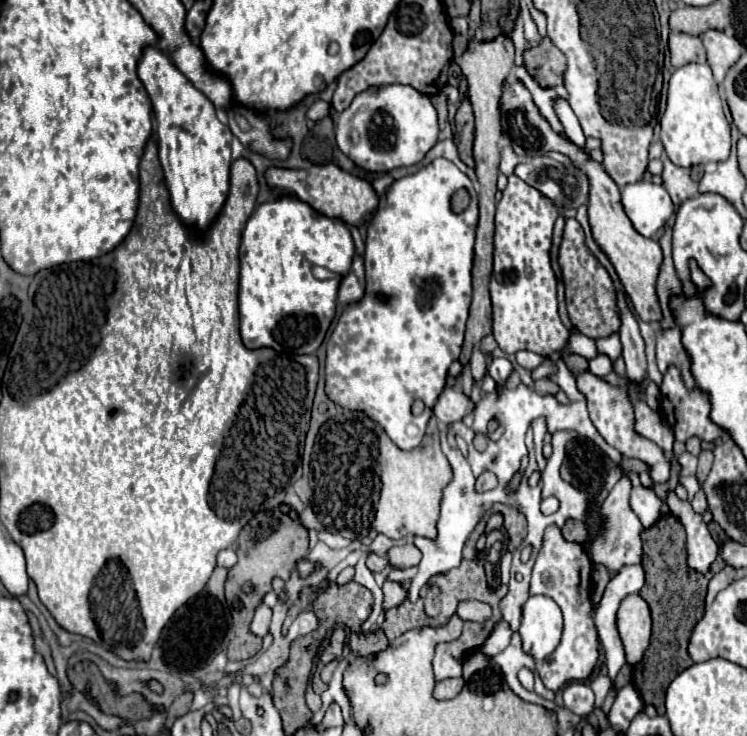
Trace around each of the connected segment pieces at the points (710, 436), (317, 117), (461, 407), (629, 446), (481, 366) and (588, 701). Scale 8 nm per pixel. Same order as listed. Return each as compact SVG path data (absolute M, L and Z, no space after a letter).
M668 368L668 372L664 374L664 382L660 386L660 392L662 392L662 418L672 426L676 440L686 442L688 438L698 436L698 438L702 438L706 442L712 442L712 440L724 436L724 430L718 428L710 420L710 402L708 402L708 398L700 390L688 392L684 388L680 372L676 368Z
M316 100L316 102L308 108L308 118L314 120L314 122L320 122L320 120L324 120L324 118L328 116L328 112L330 112L328 104L322 102L322 100Z
M446 392L440 394L436 406L434 406L434 414L440 422L448 424L448 422L456 422L462 420L466 414L470 414L474 410L474 400L466 394L458 394L460 398L446 398Z
M582 372L578 376L578 390L586 396L588 400L588 412L590 418L594 422L594 426L598 428L598 432L602 434L602 438L619 450L626 458L638 458L644 464L648 464L650 468L650 476L654 482L668 482L670 480L670 458L666 458L664 450L660 446L656 446L652 440L646 440L634 430L634 412L632 412L632 404L628 400L626 388L622 386L610 386L604 380L592 376L590 372Z
M478 348L472 352L470 370L472 370L472 378L474 380L482 380L486 376L486 358L484 358L484 354Z
M570 682L564 690L564 706L578 714L578 716L588 716L594 710L594 692L588 686L588 682Z

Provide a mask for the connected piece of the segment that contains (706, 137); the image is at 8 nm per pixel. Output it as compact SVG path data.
M686 64L678 68L668 86L668 104L660 120L660 140L668 158L682 168L706 162L722 162L730 154L730 124L722 110L718 84L708 64Z

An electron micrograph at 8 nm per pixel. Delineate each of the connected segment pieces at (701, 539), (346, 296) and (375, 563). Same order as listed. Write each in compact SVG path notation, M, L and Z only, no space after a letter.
M668 492L666 504L668 504L670 512L674 516L678 516L680 522L684 524L684 528L686 528L686 534L688 534L688 544L686 544L686 548L688 548L688 566L694 568L696 572L706 574L710 564L718 556L718 544L710 536L702 514L694 512L690 508L690 502L680 500L676 496L676 492Z
M354 256L350 272L340 280L338 288L338 300L342 304L358 302L364 294L364 260L362 256Z
M370 552L368 554L368 560L366 560L366 566L370 568L370 570L382 570L382 568L386 568L388 566L388 556L380 556L380 554L374 554L374 552Z

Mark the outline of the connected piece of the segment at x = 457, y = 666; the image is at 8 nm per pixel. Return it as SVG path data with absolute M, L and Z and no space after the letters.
M448 644L440 646L438 652L436 652L436 658L434 658L434 676L436 676L436 680L462 676L462 660L452 656Z

